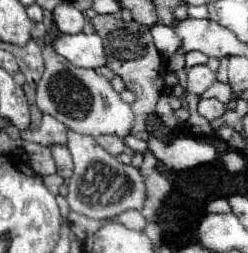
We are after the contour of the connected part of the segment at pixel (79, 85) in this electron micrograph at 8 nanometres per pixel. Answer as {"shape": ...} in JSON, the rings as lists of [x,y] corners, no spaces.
{"shape":[[[50,43],[42,47],[42,55],[46,69],[36,91],[36,105],[40,107],[40,111],[50,113],[72,131],[92,137],[114,133],[124,139],[132,131],[132,107],[120,99],[120,95],[112,89],[106,77],[98,75],[94,69],[82,69],[72,65],[66,57],[60,57]]]}

